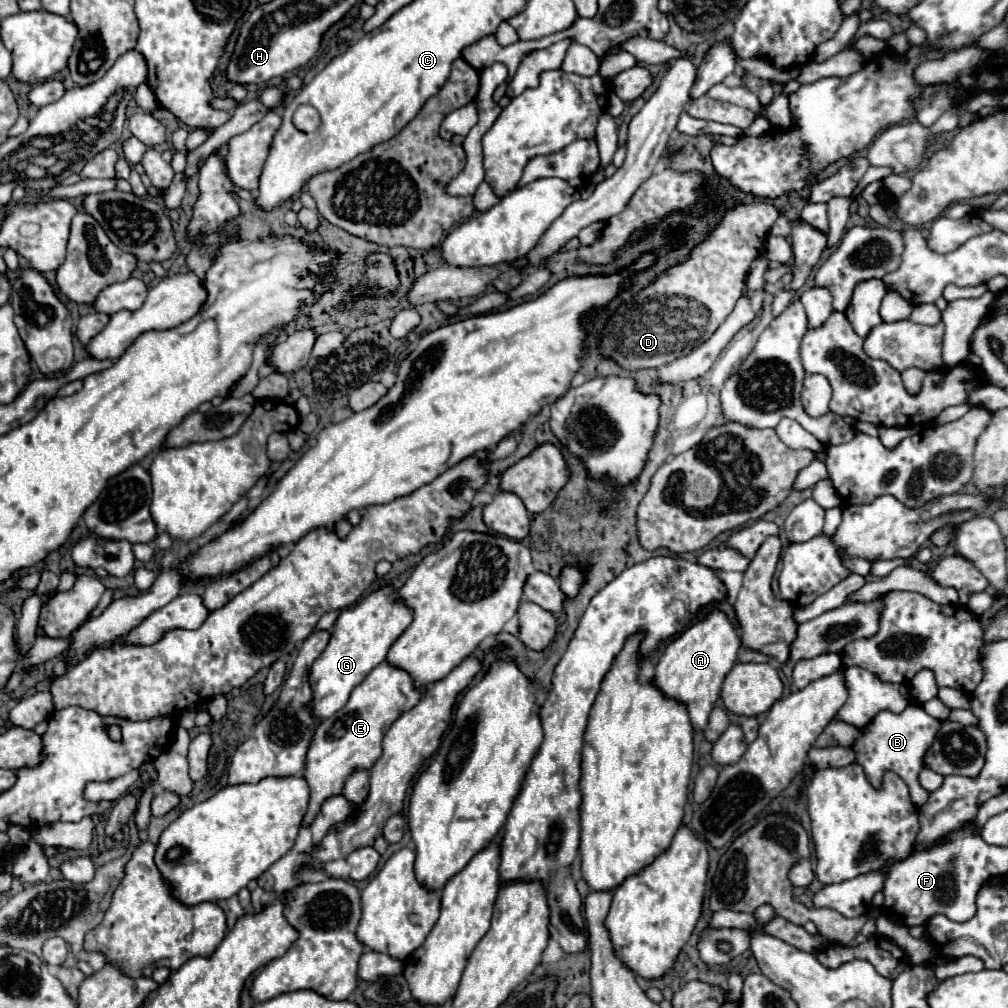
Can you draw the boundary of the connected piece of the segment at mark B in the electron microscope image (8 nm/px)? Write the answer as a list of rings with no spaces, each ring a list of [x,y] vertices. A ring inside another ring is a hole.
[[[912,702],[900,714],[892,714],[888,710],[874,716],[874,720],[862,730],[862,734],[854,740],[852,750],[856,754],[856,762],[864,768],[868,782],[874,788],[882,788],[882,776],[886,770],[896,772],[910,788],[910,798],[916,806],[922,806],[928,800],[928,792],[918,784],[918,774],[924,768],[922,758],[926,750],[932,746],[932,740],[940,728],[940,722],[924,712],[920,704]]]

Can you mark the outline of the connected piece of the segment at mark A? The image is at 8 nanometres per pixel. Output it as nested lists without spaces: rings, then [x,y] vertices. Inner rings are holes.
[[[714,610],[704,620],[684,630],[676,640],[672,640],[666,646],[662,658],[654,668],[652,684],[664,696],[678,700],[686,706],[694,730],[704,730],[708,724],[708,714],[720,696],[720,686],[726,674],[736,664],[738,650],[740,650],[740,638],[734,626],[726,618],[726,614],[722,614],[720,610]]]

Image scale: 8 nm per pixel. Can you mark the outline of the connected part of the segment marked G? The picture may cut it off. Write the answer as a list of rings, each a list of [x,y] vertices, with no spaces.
[[[388,586],[362,598],[356,608],[344,610],[334,624],[326,650],[310,668],[310,686],[314,696],[308,706],[312,716],[326,720],[338,712],[348,702],[350,692],[368,676],[368,672],[386,660],[388,648],[404,632],[404,628],[408,628],[410,622],[412,612],[408,612],[408,608],[396,600],[396,594]]]

